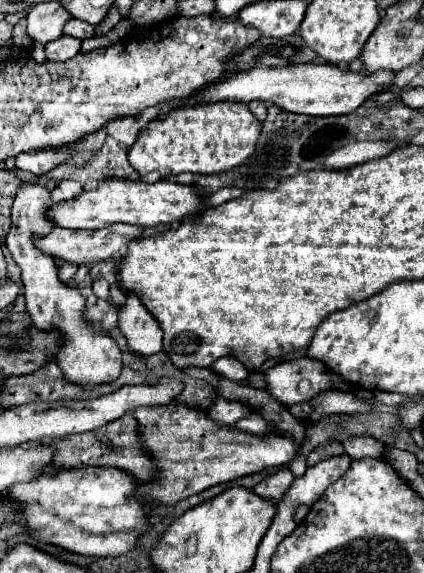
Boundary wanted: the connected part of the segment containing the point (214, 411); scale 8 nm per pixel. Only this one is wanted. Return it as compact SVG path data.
M217 397L215 405L209 407L209 417L221 425L235 425L241 417L245 417L249 413L251 413L251 409L247 405L225 401L223 397Z

